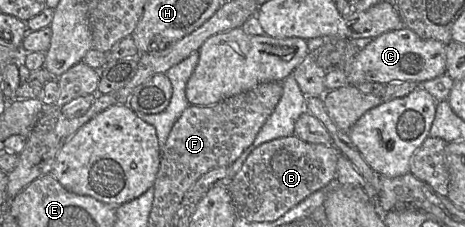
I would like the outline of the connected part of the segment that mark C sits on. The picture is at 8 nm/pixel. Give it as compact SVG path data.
M406 27L385 32L358 51L348 70L327 70L324 78L325 88L329 91L363 82L387 84L394 81L413 81L420 84L446 73L445 46L436 40L422 39Z

